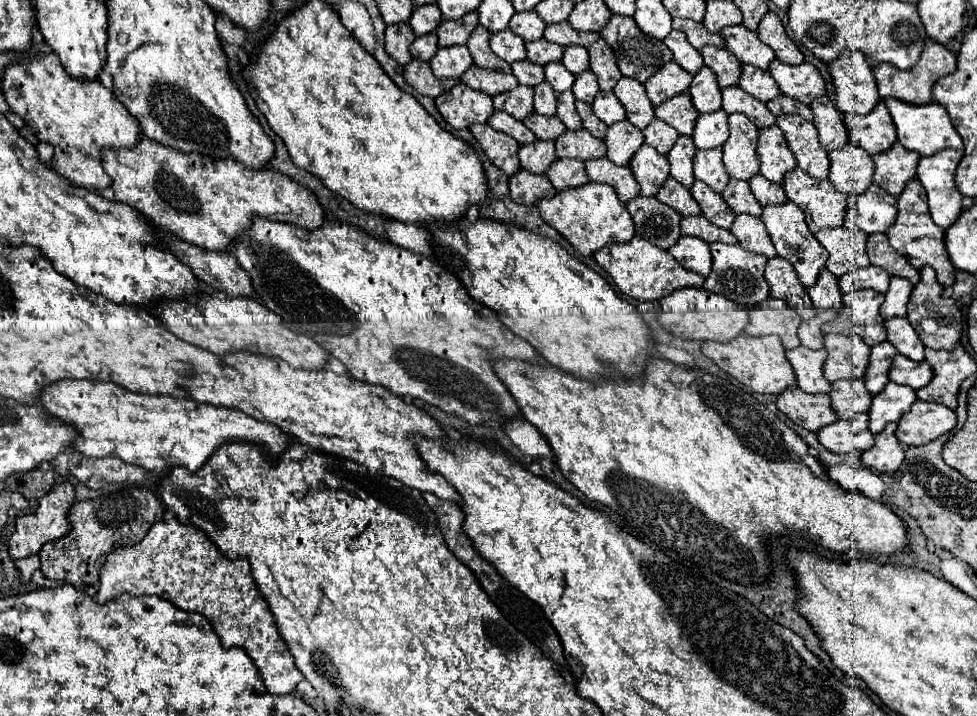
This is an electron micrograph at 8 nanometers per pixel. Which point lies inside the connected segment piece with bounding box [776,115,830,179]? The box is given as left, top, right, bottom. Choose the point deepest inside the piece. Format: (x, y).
(801, 135)

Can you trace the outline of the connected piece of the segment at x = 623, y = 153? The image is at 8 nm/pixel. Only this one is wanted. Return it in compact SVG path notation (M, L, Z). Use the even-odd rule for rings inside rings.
M618 121L608 127L606 139L604 139L608 153L606 157L616 165L628 165L632 155L640 149L644 143L644 135L640 129L636 129L630 121Z

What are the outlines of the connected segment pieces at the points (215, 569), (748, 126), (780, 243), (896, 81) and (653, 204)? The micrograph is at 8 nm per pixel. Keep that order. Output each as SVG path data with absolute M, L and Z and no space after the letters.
M178 519L160 521L132 549L116 549L116 553L110 553L100 569L96 601L104 605L122 593L158 595L184 611L206 615L222 635L226 649L232 645L246 649L272 695L292 693L304 679L276 629L266 599L252 579L248 559L232 561L224 557L208 535L194 525L182 525Z
M740 113L728 115L730 137L724 143L724 165L730 177L752 179L760 171L760 159L756 153L758 147L758 127Z
M786 201L784 205L768 205L764 207L764 213L762 213L762 223L766 225L766 231L770 233L770 239L778 251L780 257L784 257L786 261L792 263L792 267L796 269L800 281L806 285L806 287L812 287L818 279L818 273L820 269L826 265L826 259L828 259L828 253L826 249L816 241L816 237L810 233L806 221L804 221L804 213L792 205L790 201Z
M928 39L926 41L926 47L922 51L922 57L920 61L916 63L916 67L908 69L908 71L902 71L902 69L896 69L894 65L876 65L874 67L874 77L876 77L876 83L878 83L878 93L880 93L880 99L888 99L888 97L894 97L898 101L904 101L904 103L910 103L910 105L928 105L932 103L932 85L944 77L944 75L950 75L952 71L956 71L956 55L952 51L948 51L944 45Z
M638 195L626 203L626 209L634 219L636 235L650 241L652 245L670 249L680 239L682 217L656 197Z

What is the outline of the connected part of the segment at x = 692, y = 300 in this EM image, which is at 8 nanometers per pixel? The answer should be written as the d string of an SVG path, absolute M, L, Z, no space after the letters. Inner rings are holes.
M678 289L670 293L668 297L660 299L662 313L658 321L662 327L682 339L694 339L694 341L718 341L718 343L728 343L730 339L738 337L744 333L744 327L748 325L748 309L734 305L732 301L726 301L720 295L714 295L706 289ZM700 307L720 307L720 309L700 309Z

